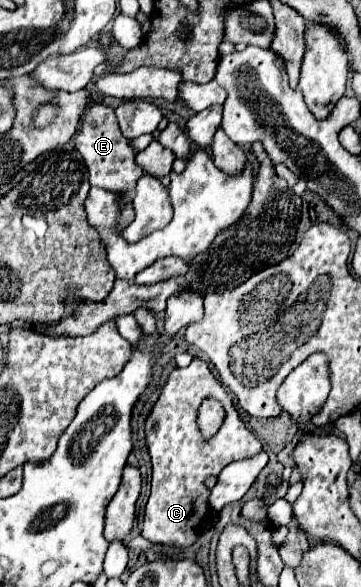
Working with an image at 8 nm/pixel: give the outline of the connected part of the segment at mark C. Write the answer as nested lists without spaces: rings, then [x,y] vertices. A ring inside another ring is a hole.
[[[194,357],[188,367],[172,369],[158,401],[146,417],[144,431],[152,459],[152,493],[146,503],[142,537],[150,543],[190,547],[198,541],[204,523],[210,519],[210,489],[204,489],[204,481],[218,475],[232,461],[258,455],[262,443],[248,431],[224,385],[202,357]],[[206,397],[218,399],[226,411],[222,427],[210,439],[202,439],[198,431],[198,407]]]

